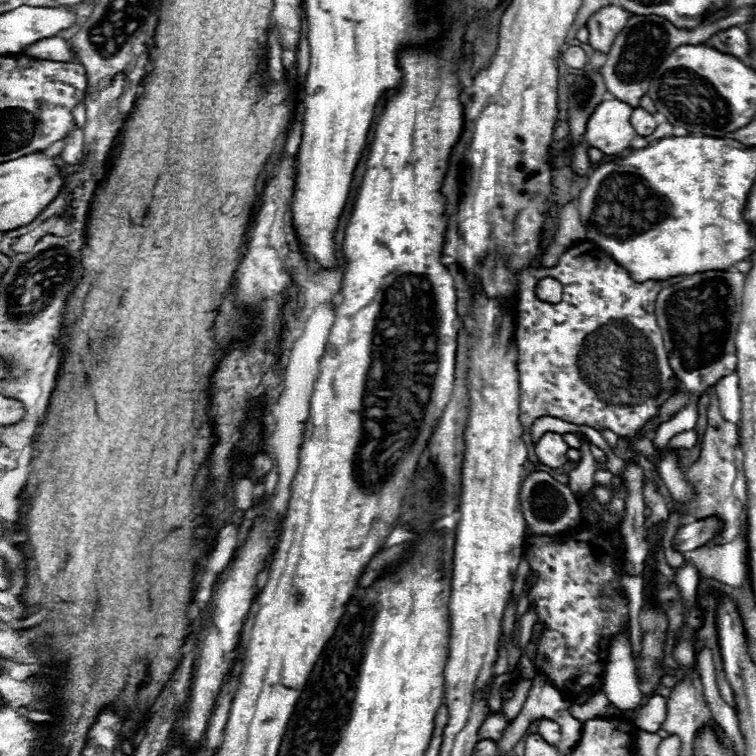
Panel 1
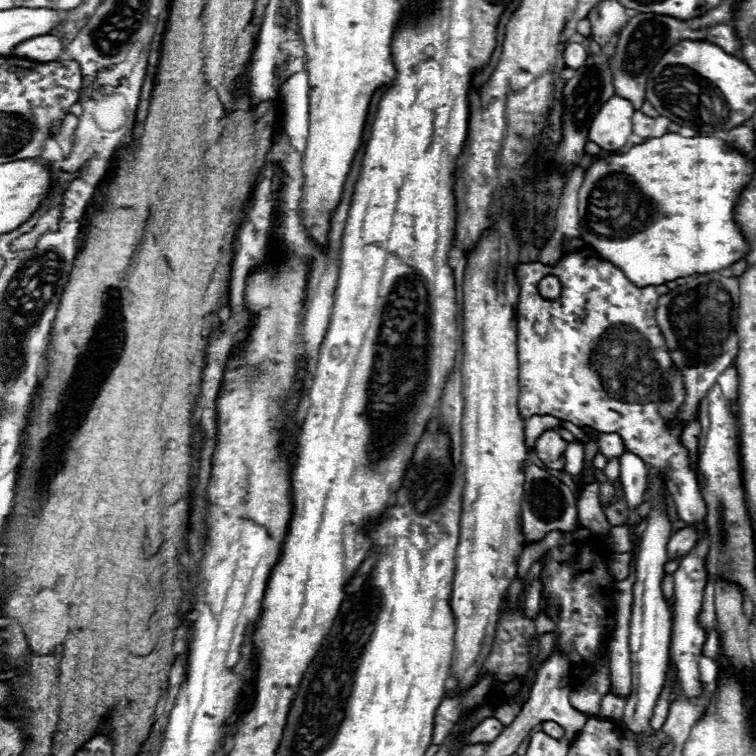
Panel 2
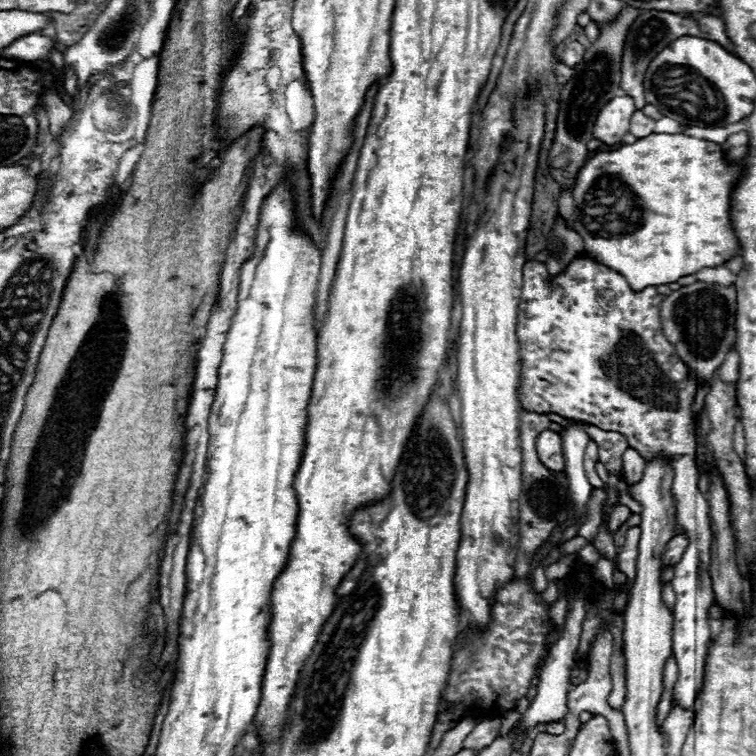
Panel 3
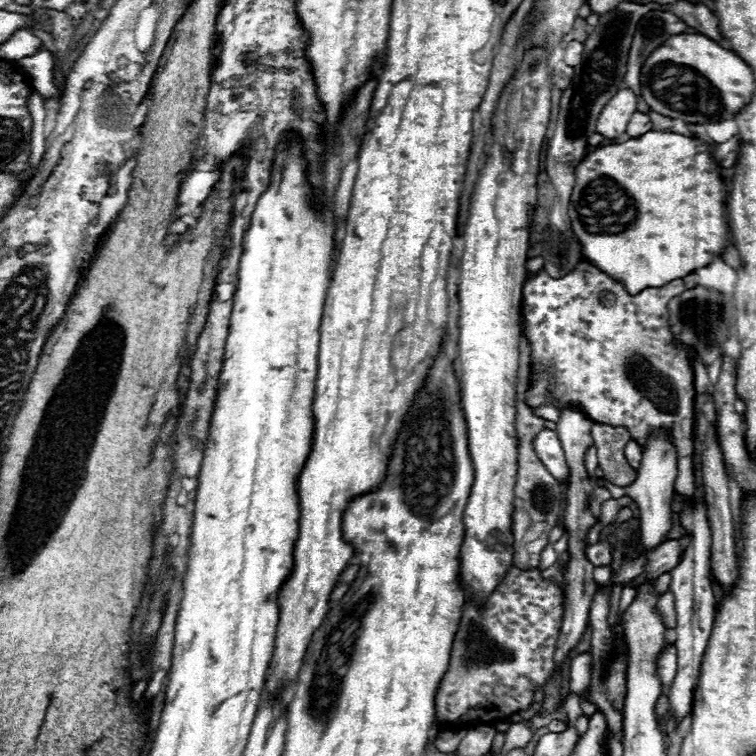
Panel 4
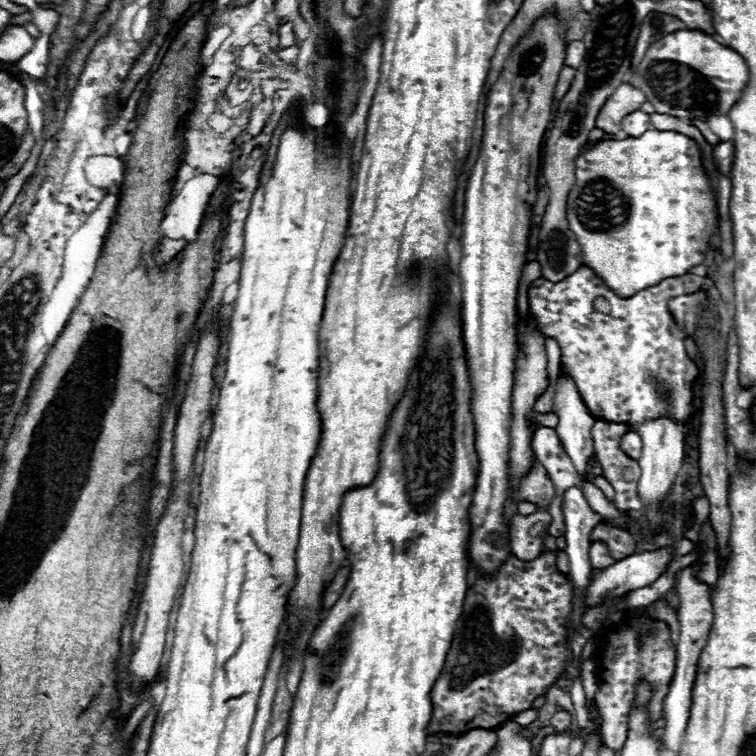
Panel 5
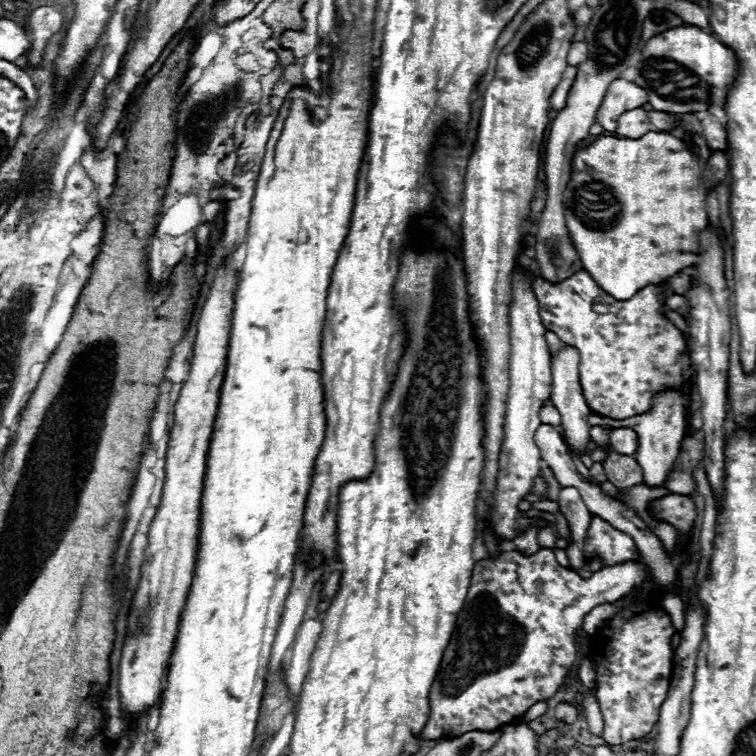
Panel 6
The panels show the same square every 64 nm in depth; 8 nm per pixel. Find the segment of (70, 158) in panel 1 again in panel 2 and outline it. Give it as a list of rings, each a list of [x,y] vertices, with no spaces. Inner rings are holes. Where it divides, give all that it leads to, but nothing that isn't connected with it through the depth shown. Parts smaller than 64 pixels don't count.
[[[68,114],[68,116],[64,118],[62,128],[60,128],[58,134],[54,136],[54,140],[56,140],[56,142],[60,144],[60,148],[62,148],[64,158],[72,152],[72,136],[74,136],[74,132],[76,132],[76,126],[78,126],[78,118],[76,118],[74,114]]]

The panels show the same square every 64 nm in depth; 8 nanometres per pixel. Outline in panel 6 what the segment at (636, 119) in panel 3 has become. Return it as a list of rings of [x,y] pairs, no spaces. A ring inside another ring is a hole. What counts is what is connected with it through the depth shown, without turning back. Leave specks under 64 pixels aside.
[[[636,108],[636,110],[630,110],[630,112],[624,112],[618,120],[618,134],[624,136],[624,138],[640,138],[644,136],[646,132],[650,130],[656,130],[650,120],[648,120],[648,112],[642,110],[642,108]]]

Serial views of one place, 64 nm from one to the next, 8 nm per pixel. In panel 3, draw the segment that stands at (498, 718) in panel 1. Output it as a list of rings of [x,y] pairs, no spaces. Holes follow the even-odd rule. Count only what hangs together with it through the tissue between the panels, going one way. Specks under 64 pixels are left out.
[[[498,718],[484,720],[464,738],[464,748],[472,748],[480,752],[482,748],[490,746],[498,734],[500,734],[500,720]]]

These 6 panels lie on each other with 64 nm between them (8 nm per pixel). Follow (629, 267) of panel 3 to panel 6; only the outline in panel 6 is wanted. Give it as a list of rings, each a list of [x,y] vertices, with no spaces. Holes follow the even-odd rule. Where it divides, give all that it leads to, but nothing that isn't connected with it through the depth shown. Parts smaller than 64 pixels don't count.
[[[648,132],[642,138],[602,136],[574,154],[572,170],[574,174],[566,190],[568,196],[564,196],[566,228],[584,270],[610,296],[628,300],[640,288],[660,284],[680,270],[698,264],[700,232],[708,226],[708,212],[700,160],[694,146],[670,136],[670,132]]]

